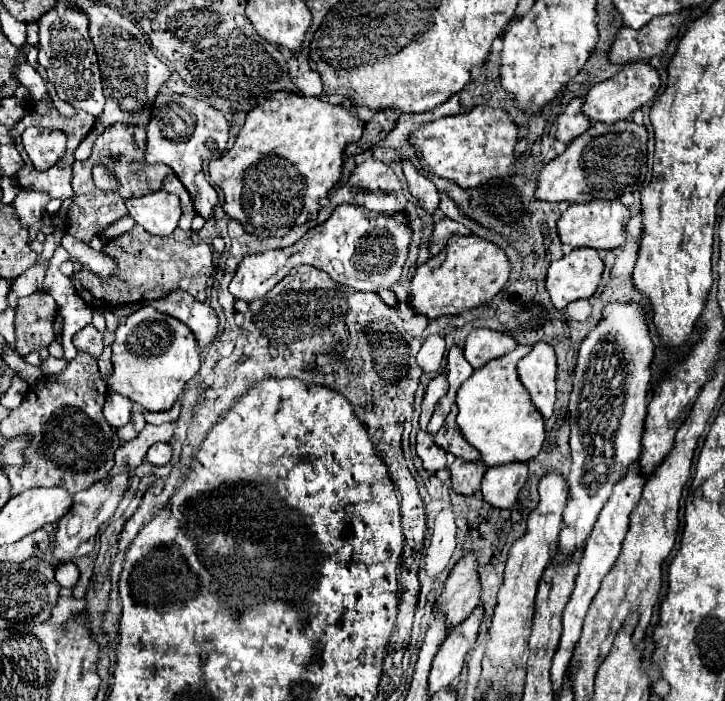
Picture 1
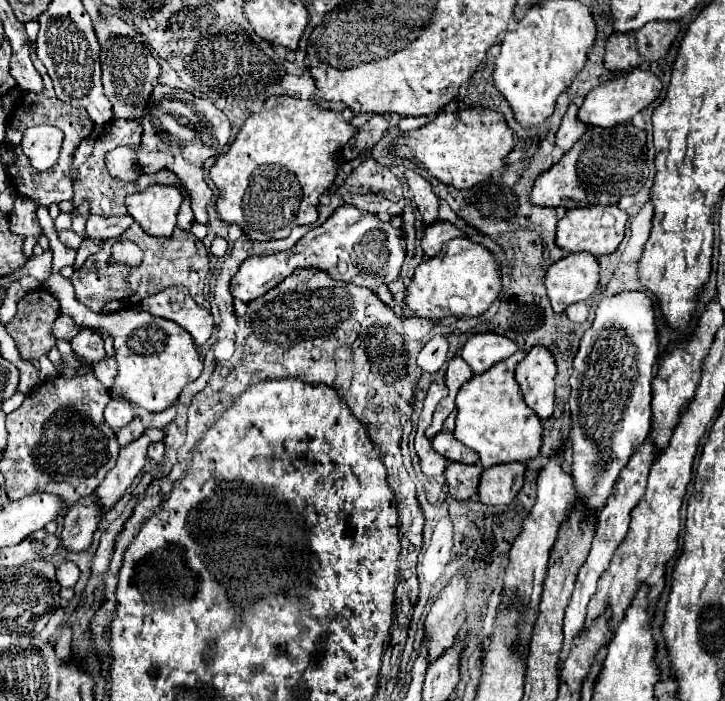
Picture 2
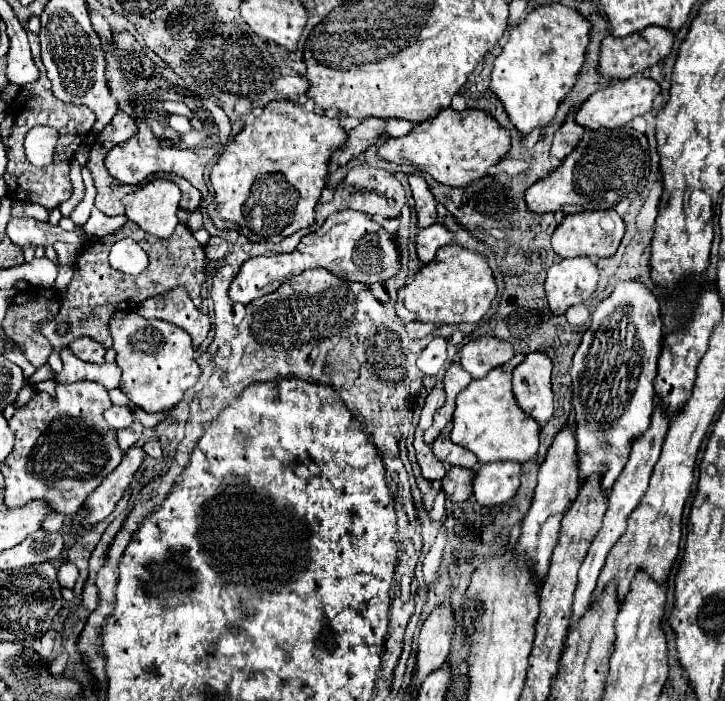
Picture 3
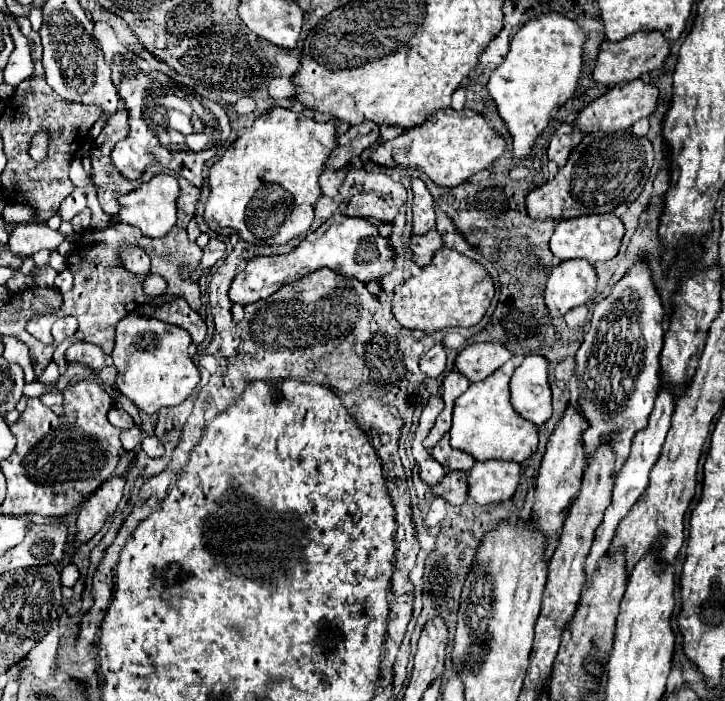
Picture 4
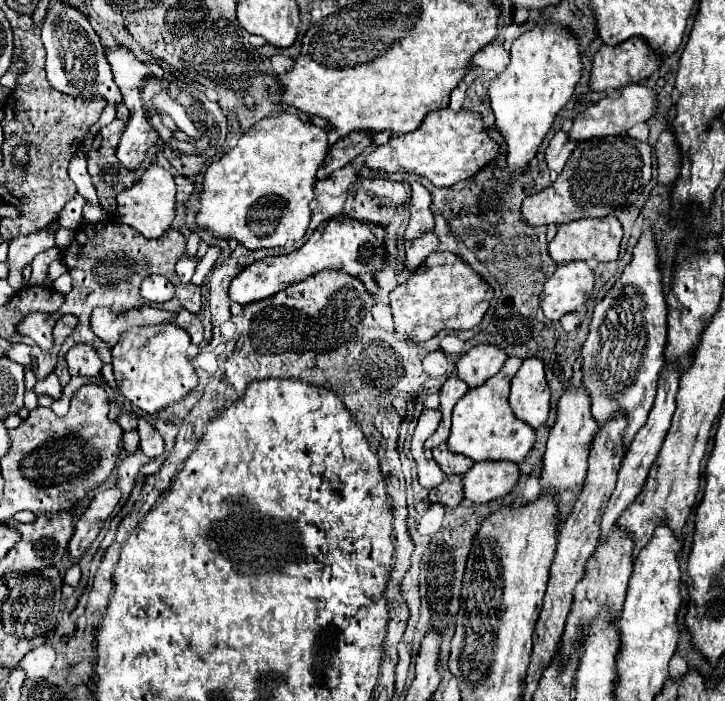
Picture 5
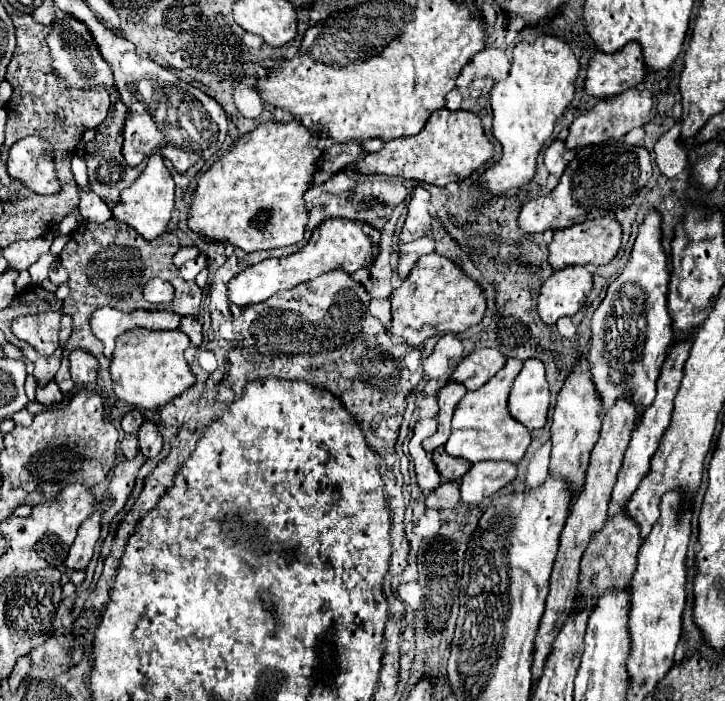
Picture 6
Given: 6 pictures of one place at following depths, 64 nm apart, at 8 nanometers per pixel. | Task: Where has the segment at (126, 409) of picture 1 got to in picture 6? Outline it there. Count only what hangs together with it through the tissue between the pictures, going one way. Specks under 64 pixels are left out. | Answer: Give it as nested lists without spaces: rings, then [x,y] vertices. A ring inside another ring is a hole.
[[[132,410],[132,412],[124,414],[124,418],[122,418],[122,430],[124,432],[138,432],[142,422],[144,422],[142,414],[138,410]]]

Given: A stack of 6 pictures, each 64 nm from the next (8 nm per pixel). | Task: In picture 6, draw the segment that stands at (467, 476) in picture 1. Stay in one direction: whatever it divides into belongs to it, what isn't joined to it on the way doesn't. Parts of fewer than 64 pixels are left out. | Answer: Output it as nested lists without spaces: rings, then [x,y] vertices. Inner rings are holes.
[[[442,482],[436,490],[432,490],[426,498],[426,506],[428,508],[456,508],[456,504],[460,502],[460,484],[448,484]]]

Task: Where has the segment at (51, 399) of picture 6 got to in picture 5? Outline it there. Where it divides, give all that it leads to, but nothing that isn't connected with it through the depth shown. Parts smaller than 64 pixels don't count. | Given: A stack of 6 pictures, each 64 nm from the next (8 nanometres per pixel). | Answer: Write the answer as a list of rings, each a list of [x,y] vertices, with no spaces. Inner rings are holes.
[[[54,372],[48,374],[48,378],[38,380],[38,384],[34,386],[34,390],[36,390],[38,396],[40,396],[40,394],[48,394],[48,396],[52,396],[54,400],[58,400],[60,394],[62,394],[62,386],[60,386],[60,382],[58,382],[58,378],[56,378]]]

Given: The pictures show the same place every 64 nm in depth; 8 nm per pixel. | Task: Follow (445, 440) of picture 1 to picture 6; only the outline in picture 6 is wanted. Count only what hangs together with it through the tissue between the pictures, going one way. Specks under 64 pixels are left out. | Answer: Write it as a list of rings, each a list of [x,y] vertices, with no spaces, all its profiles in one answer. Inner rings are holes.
[[[440,446],[440,448],[436,448],[432,452],[432,460],[434,460],[434,464],[436,464],[436,468],[438,468],[438,472],[442,474],[444,480],[456,480],[456,482],[460,482],[462,476],[472,466],[472,464],[468,464],[468,460],[460,460],[456,456],[448,456],[444,446]]]

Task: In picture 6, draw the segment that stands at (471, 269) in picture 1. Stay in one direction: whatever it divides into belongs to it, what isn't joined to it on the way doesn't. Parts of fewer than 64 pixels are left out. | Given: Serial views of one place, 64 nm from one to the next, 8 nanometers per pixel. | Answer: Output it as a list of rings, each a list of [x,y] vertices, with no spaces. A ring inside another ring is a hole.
[[[440,254],[422,256],[400,288],[390,294],[392,328],[390,334],[402,336],[406,344],[420,346],[438,332],[464,332],[480,324],[486,312],[486,294],[456,262]]]

